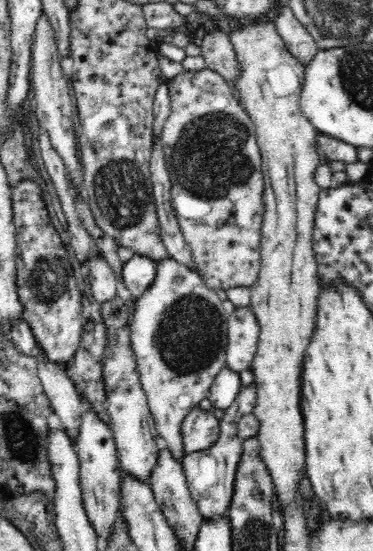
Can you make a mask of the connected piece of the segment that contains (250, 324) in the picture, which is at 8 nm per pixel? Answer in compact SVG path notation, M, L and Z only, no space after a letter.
M249 306L236 307L227 323L227 366L236 372L248 370L257 353L260 334L258 319Z

